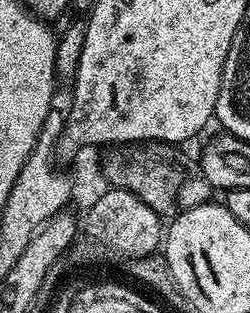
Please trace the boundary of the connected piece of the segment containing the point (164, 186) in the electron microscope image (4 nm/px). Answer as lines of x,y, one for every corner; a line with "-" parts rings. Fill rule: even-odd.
149,143
137,157
137,165
124,165
121,161
104,162
106,179
110,186
131,191
147,203
162,219
172,219
191,207
199,207
214,196
211,182
203,175
196,160
185,162
169,143

